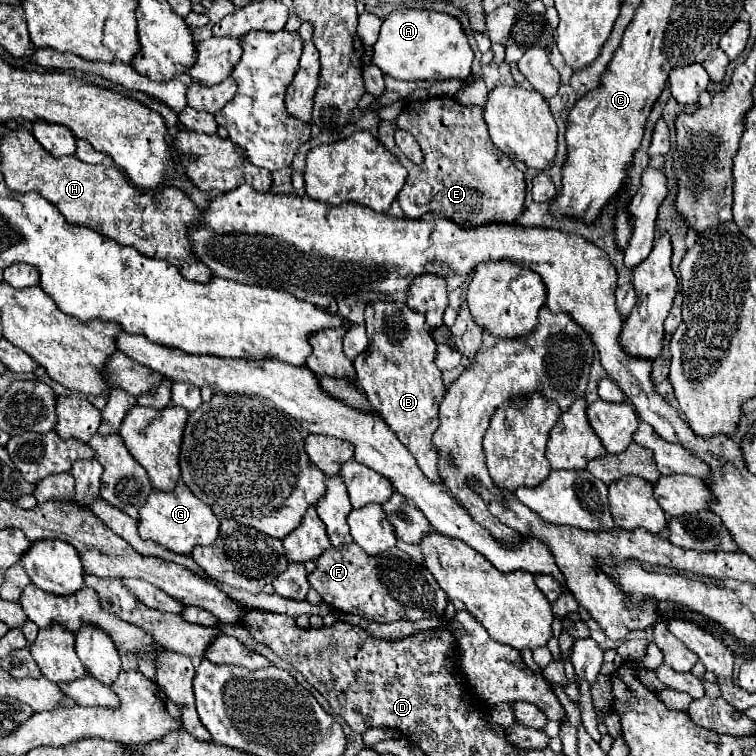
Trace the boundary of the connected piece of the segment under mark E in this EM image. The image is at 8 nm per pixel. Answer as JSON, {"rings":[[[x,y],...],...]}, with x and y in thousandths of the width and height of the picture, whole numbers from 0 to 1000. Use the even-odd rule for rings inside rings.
{"rings":[[[574,128],[561,134],[542,134],[532,149],[524,155],[524,160],[503,160],[500,165],[500,187],[508,189],[540,224],[540,239],[534,250],[526,258],[526,269],[537,287],[558,287],[558,282],[587,282],[595,292],[603,292],[614,300],[630,300],[630,298],[648,298],[648,295],[680,295],[690,279],[693,279],[693,261],[696,261],[696,242],[693,229],[683,224],[680,213],[669,205],[664,205],[648,187],[638,144],[635,142],[616,142],[595,128]],[[534,171],[548,179],[548,184],[556,189],[556,197],[561,202],[561,218],[548,218],[537,205],[524,194],[521,189],[521,173]]]}

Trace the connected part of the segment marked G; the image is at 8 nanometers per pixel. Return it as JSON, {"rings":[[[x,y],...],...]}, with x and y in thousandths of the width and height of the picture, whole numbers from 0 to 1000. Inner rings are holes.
{"rings":[[[241,636],[228,649],[201,649],[193,668],[185,673],[183,705],[188,713],[201,713],[230,731],[254,731],[259,721],[280,721],[288,710],[291,689],[275,668],[270,668]]]}

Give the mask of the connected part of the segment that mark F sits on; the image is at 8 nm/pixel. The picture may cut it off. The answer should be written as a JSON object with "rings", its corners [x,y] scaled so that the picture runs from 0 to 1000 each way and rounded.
{"rings":[[[471,718],[455,726],[437,724],[418,739],[418,753],[407,758],[407,769],[429,798],[452,811],[471,811],[500,824],[582,816],[590,806],[590,784],[582,779],[571,758],[561,753],[561,745],[542,739],[526,724],[503,731],[503,737],[487,737],[487,731]]]}

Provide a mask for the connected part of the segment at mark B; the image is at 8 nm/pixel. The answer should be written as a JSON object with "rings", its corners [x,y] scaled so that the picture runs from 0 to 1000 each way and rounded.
{"rings":[[[516,398],[487,401],[481,409],[481,422],[484,422],[484,443],[487,443],[489,454],[487,454],[487,462],[468,475],[474,509],[487,522],[489,536],[503,546],[503,552],[513,560],[513,565],[524,573],[524,578],[548,602],[558,626],[569,636],[579,639],[582,636],[579,618],[577,618],[579,615],[579,594],[577,594],[577,589],[571,589],[571,573],[579,567],[579,560],[582,560],[579,536],[582,536],[590,515],[585,507],[585,493],[574,480],[577,454],[563,435],[561,419],[556,414],[545,411],[537,401],[516,401]]]}

